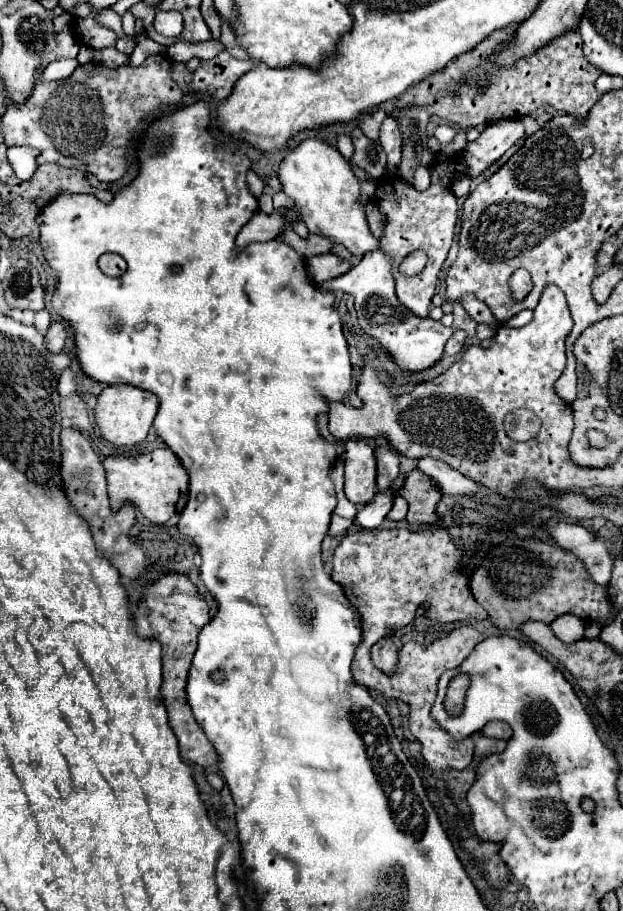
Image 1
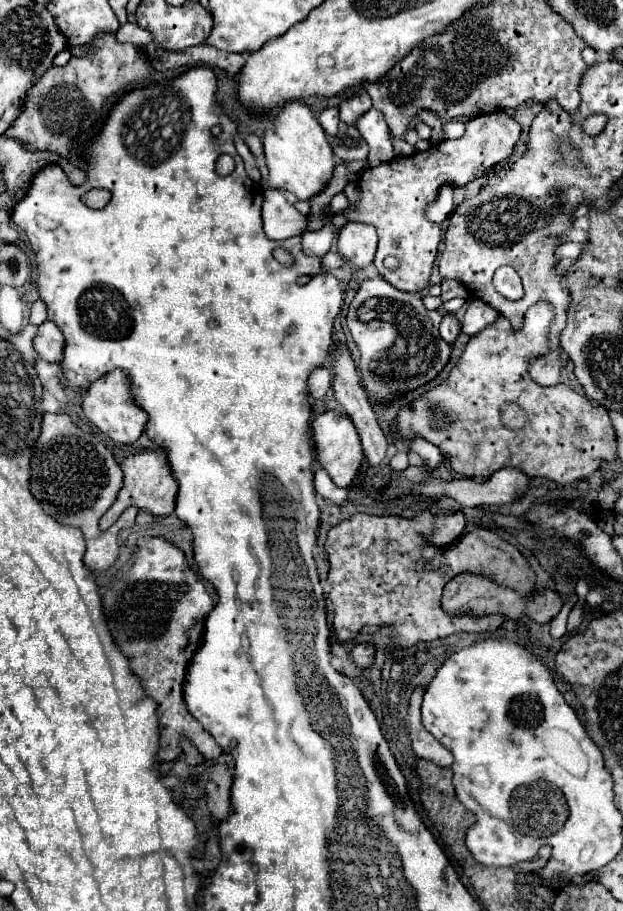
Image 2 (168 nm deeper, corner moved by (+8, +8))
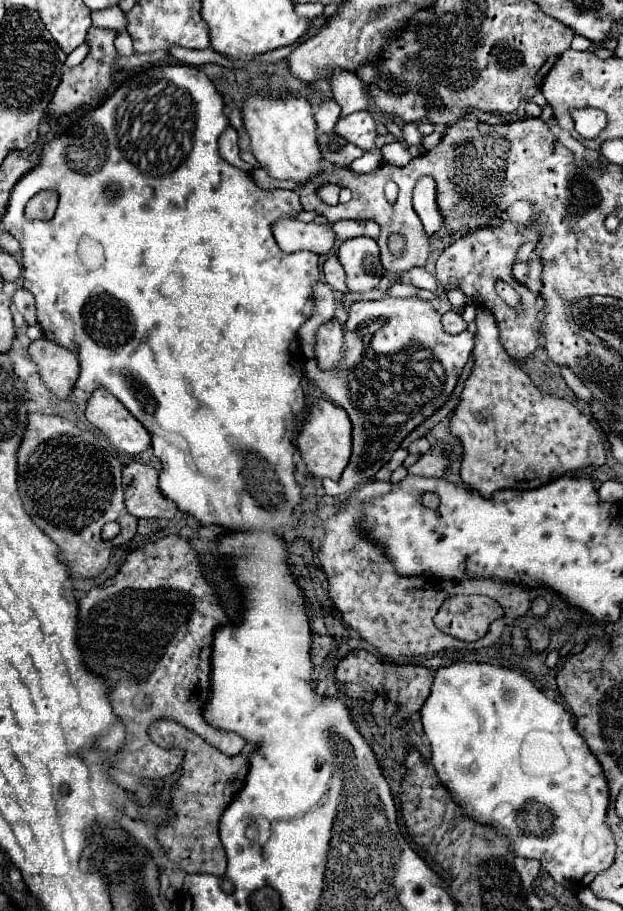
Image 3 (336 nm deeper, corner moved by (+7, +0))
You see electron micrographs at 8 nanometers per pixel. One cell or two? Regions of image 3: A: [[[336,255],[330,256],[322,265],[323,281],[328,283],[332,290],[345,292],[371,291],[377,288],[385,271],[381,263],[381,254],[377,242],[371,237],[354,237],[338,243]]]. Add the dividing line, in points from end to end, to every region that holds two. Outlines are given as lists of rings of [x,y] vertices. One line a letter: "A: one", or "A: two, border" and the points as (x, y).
A: two, border (336, 255), (343, 267), (348, 291)

